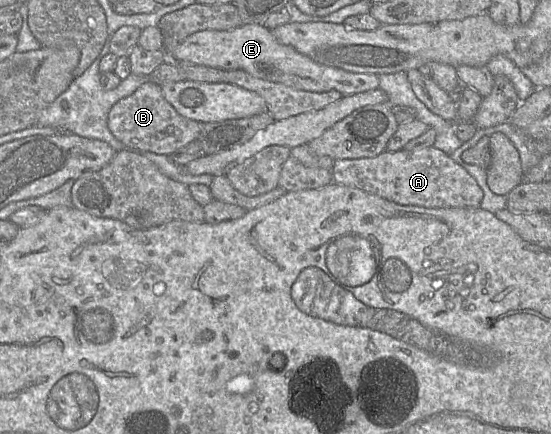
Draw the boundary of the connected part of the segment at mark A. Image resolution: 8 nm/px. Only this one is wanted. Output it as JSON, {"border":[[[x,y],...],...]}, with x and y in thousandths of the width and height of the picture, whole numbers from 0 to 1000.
{"border":[[[784,339],[759,346],[730,343],[717,350],[697,346],[679,364],[613,366],[604,373],[604,422],[642,431],[728,472],[771,479],[868,479],[878,442],[848,392],[828,376],[817,357]]]}

